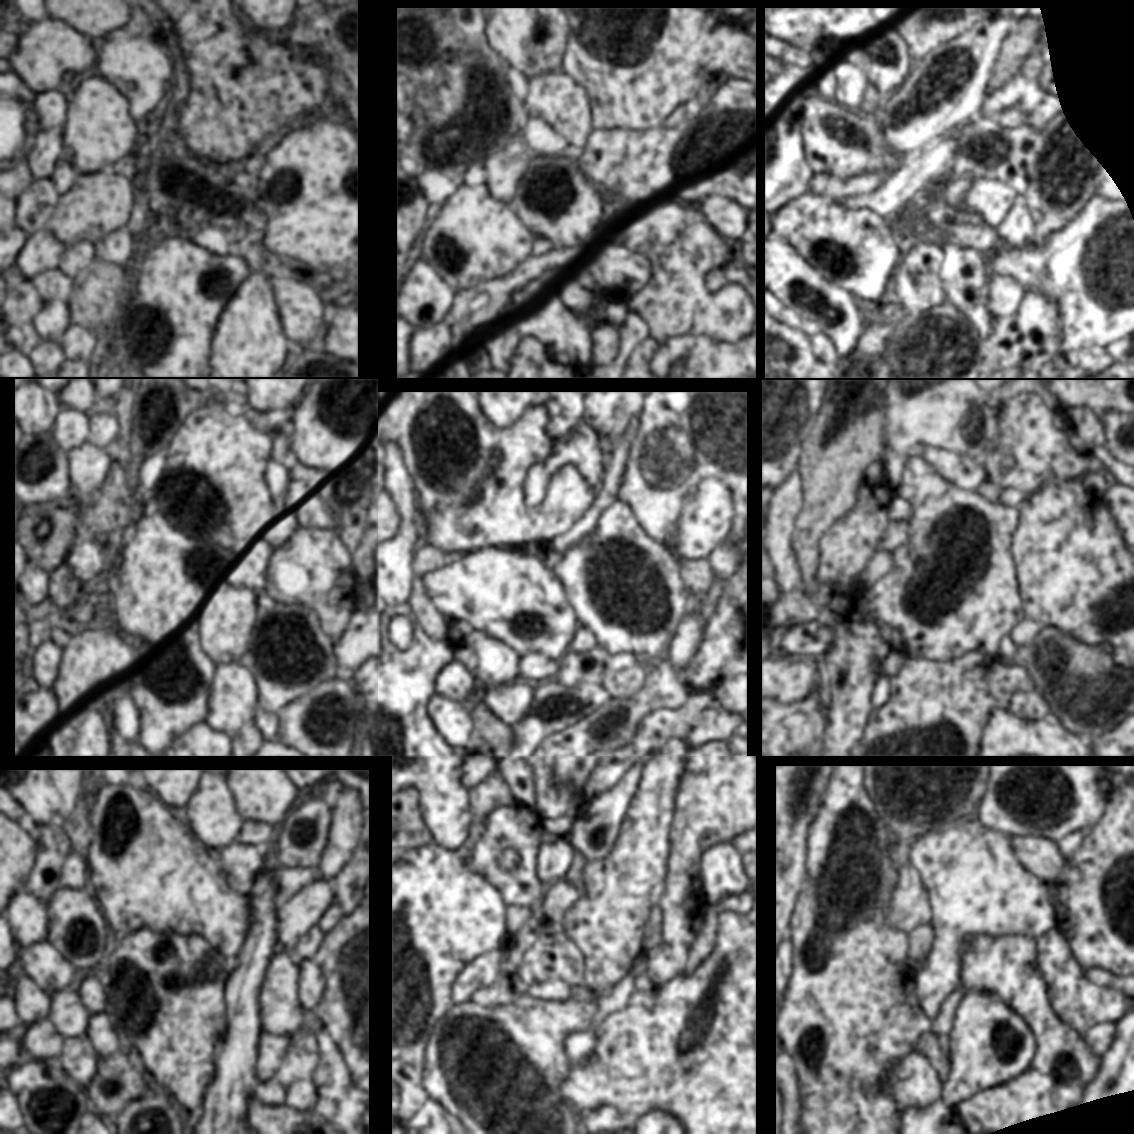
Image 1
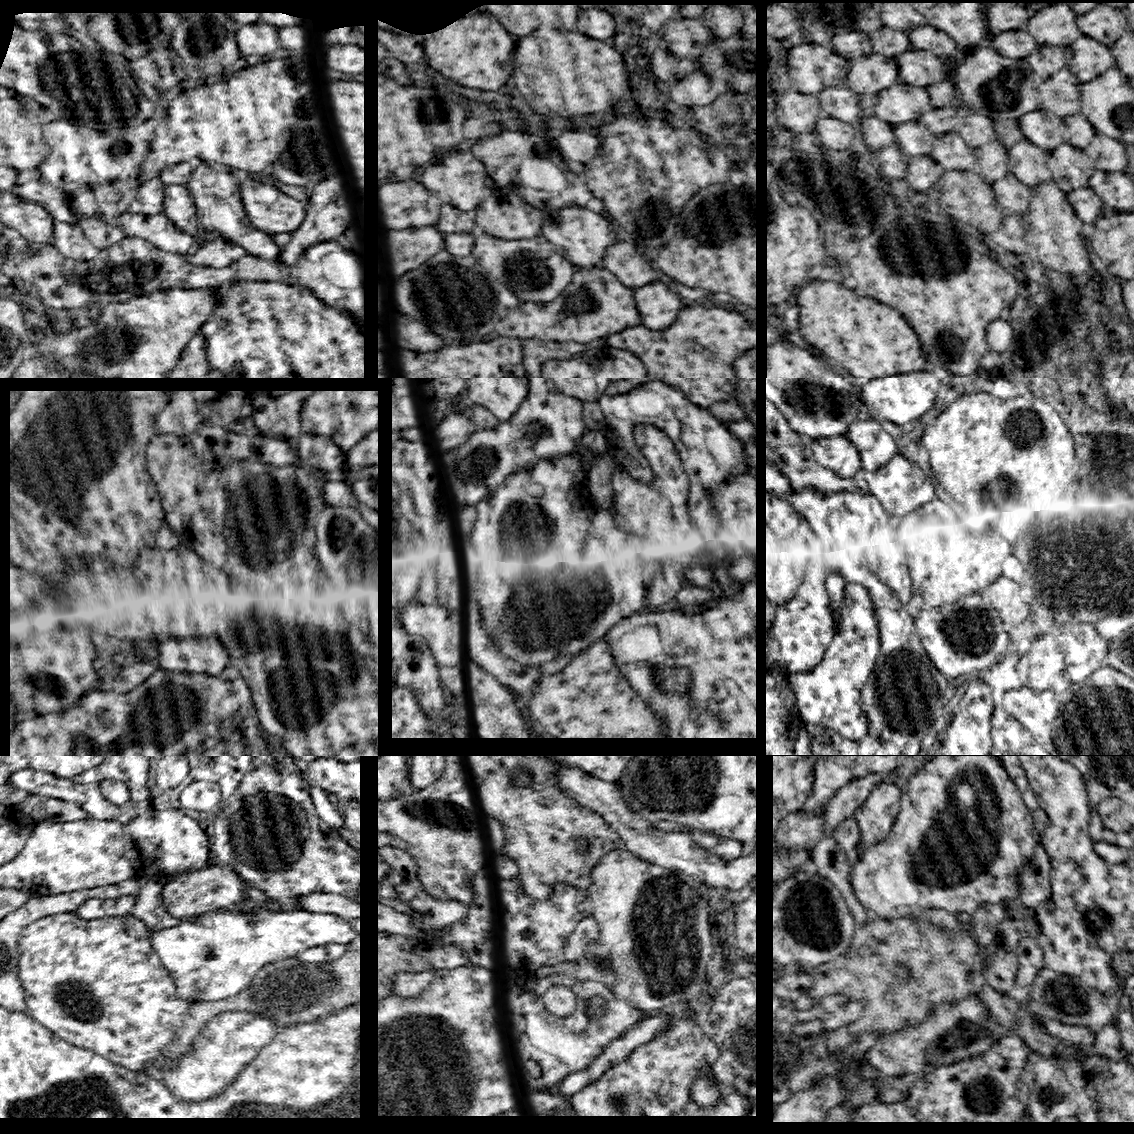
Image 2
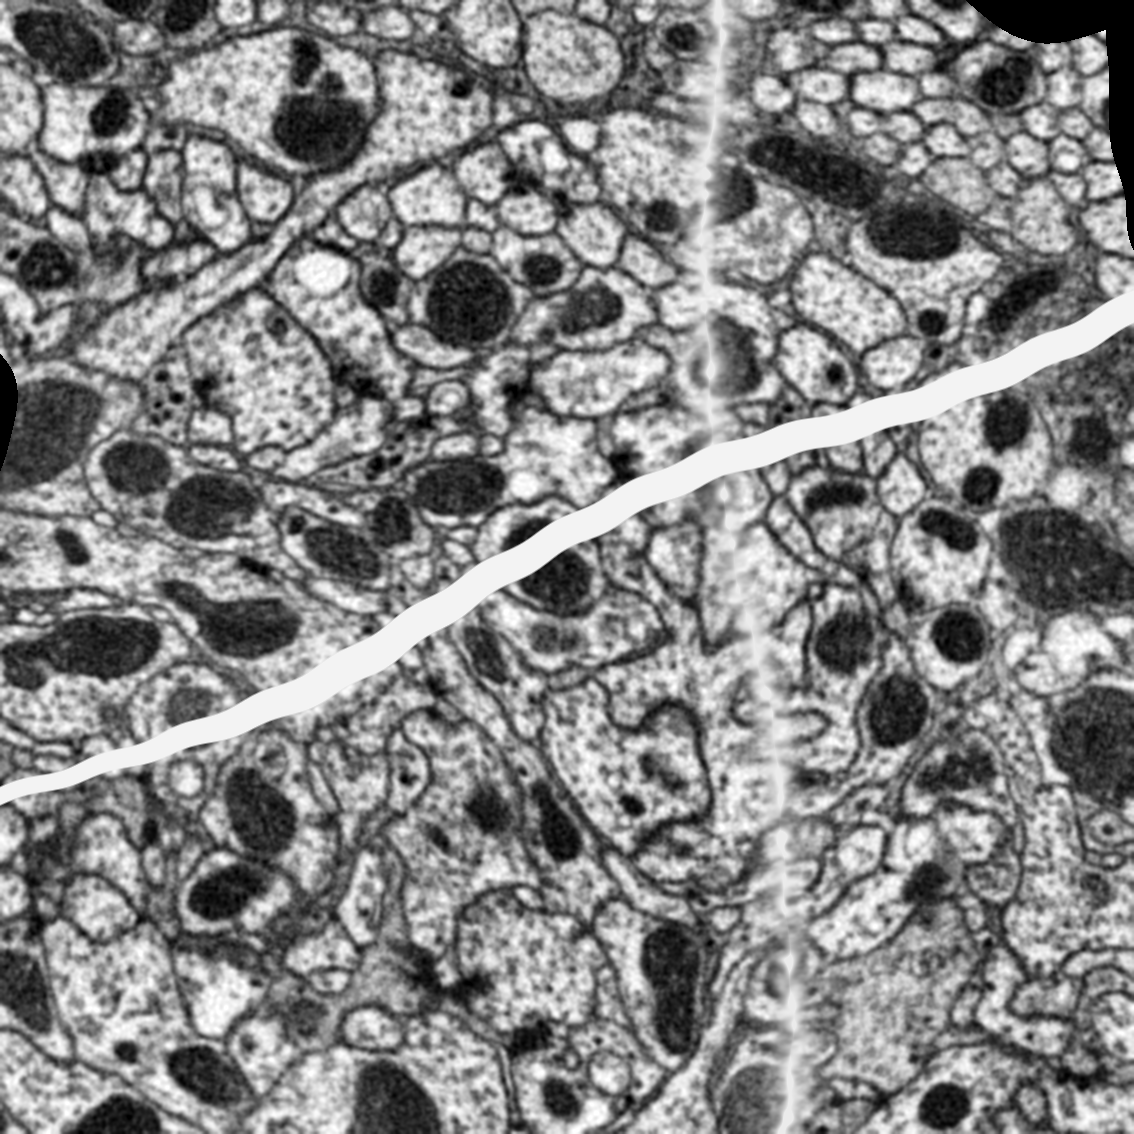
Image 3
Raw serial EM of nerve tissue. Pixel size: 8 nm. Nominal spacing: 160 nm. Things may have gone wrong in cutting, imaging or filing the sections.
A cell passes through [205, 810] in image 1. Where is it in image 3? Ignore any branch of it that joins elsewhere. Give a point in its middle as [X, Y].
[433, 196]

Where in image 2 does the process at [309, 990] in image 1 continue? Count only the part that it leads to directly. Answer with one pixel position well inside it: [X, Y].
[219, 253]

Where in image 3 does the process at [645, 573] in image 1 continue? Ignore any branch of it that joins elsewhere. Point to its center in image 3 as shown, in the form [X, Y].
[624, 620]

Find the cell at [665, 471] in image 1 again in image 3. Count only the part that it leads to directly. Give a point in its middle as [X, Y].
[743, 762]

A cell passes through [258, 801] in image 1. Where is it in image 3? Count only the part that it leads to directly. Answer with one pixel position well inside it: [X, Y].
[422, 251]

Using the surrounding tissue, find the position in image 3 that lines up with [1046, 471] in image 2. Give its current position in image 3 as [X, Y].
[1027, 455]

